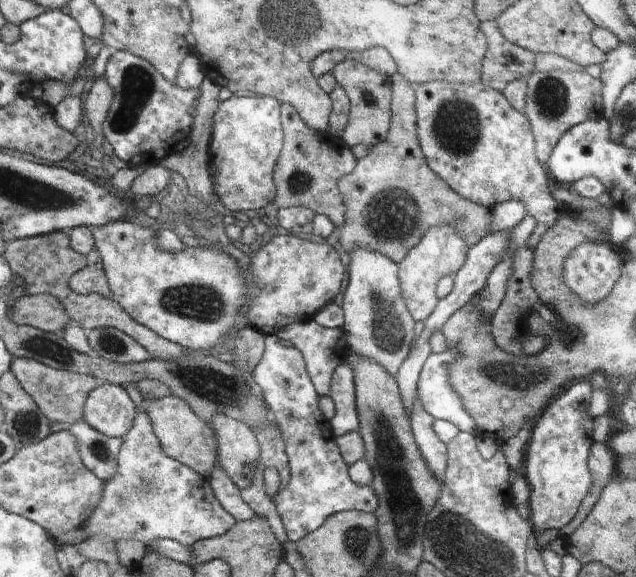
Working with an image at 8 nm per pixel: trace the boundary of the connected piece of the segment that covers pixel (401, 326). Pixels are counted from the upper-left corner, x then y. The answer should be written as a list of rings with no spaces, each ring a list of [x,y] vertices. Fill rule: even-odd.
[[[363,247],[353,249],[350,259],[349,282],[341,305],[344,312],[342,328],[353,353],[374,360],[393,377],[411,350],[415,323],[401,294],[398,264]]]

